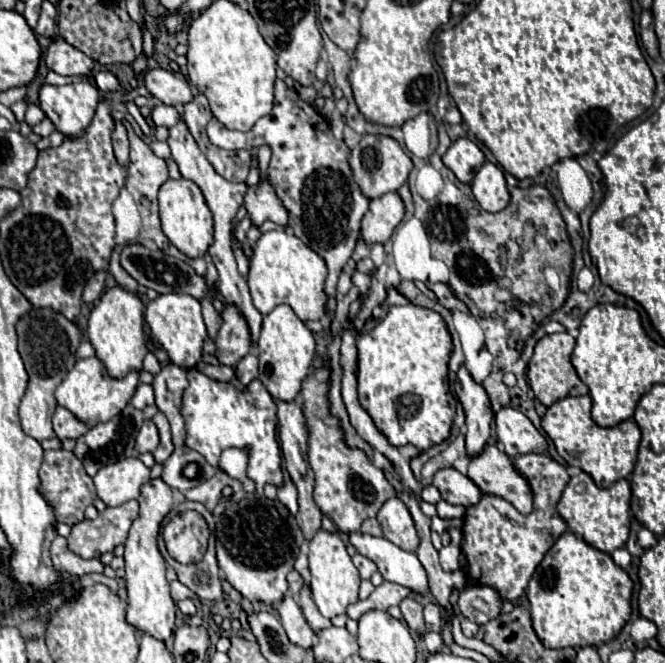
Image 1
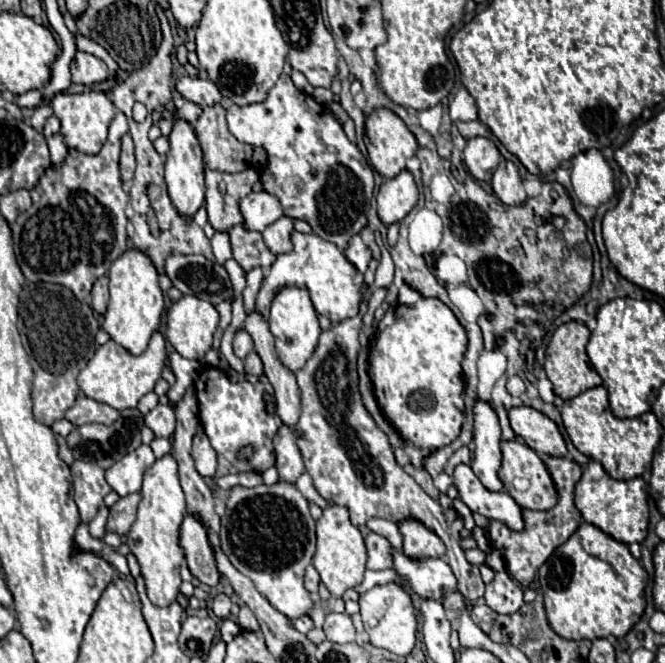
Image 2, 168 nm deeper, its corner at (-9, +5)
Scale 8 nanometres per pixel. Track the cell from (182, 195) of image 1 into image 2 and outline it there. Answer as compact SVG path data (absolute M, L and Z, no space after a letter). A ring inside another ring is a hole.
M175 119L173 129L169 133L169 153L167 153L167 161L165 161L165 183L167 183L169 195L173 199L173 205L185 217L193 217L193 213L205 203L201 145L197 141L193 125L185 123L185 119Z

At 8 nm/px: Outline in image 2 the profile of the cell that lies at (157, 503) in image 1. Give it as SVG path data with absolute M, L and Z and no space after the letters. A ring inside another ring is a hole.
M171 453L163 455L161 459L155 459L149 471L145 471L141 495L143 499L139 503L137 519L131 525L127 545L141 565L141 575L145 579L149 599L157 607L167 607L179 595L179 585L181 585L179 567L181 561L185 559L179 545L181 519L185 517L185 497L179 485L177 461L173 459Z

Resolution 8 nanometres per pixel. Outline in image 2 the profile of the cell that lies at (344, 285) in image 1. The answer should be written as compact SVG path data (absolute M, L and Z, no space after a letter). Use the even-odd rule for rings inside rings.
M353 235L353 239L349 241L347 259L357 267L359 273L365 273L367 263L371 261L371 251L369 251L369 247L363 243L361 235Z

